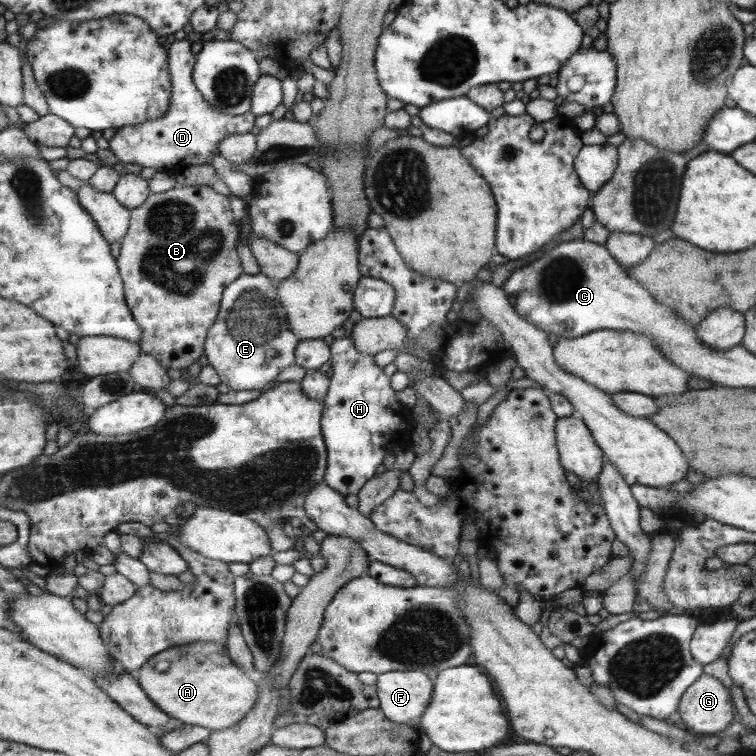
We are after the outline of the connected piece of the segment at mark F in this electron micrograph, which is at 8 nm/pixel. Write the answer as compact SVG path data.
M422 671L382 673L376 684L379 708L394 722L418 728L433 700L434 684Z

